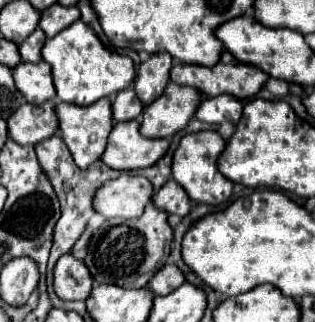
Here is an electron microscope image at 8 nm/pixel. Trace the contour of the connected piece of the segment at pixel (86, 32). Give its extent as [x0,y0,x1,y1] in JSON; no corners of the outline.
[43,19,137,105]

